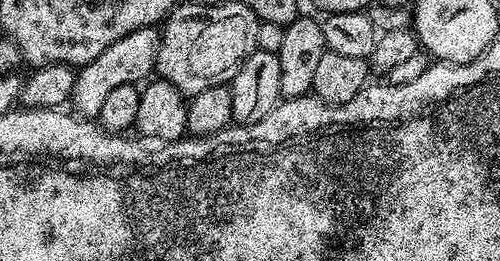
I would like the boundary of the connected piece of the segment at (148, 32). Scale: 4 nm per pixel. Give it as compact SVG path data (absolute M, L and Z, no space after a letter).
M154 26L136 28L136 32L128 32L128 36L104 48L96 60L81 67L74 75L70 92L73 113L91 120L97 119L100 107L104 105L104 99L108 92L112 92L112 88L120 88L120 84L138 84L149 79L156 70L159 37L159 31Z

